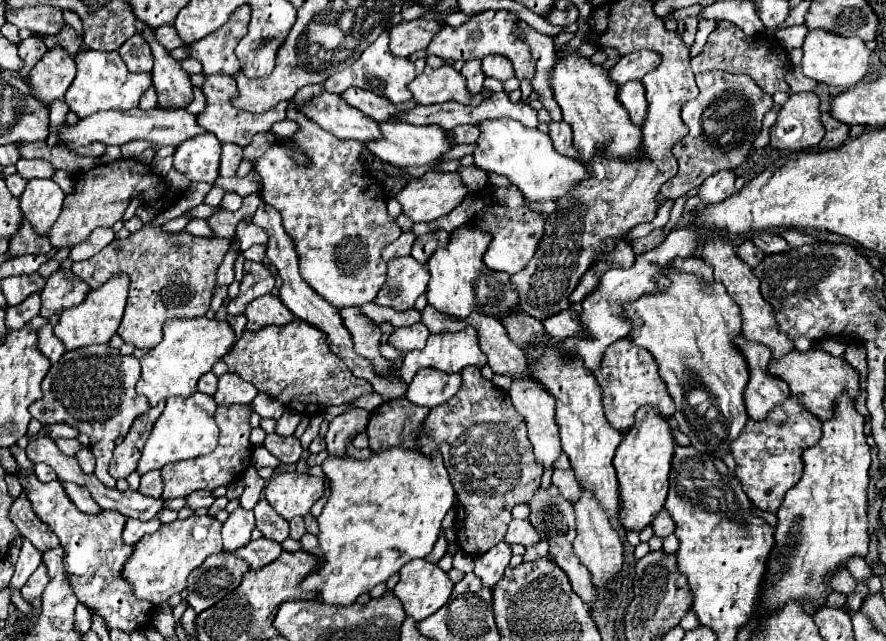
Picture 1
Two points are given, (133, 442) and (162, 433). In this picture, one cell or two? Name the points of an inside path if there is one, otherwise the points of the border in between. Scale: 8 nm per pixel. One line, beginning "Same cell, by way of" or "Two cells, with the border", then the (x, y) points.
Two cells, with the border (137, 471), (144, 445), (152, 432), (156, 419), (160, 417), (162, 411), (166, 408), (166, 400)

